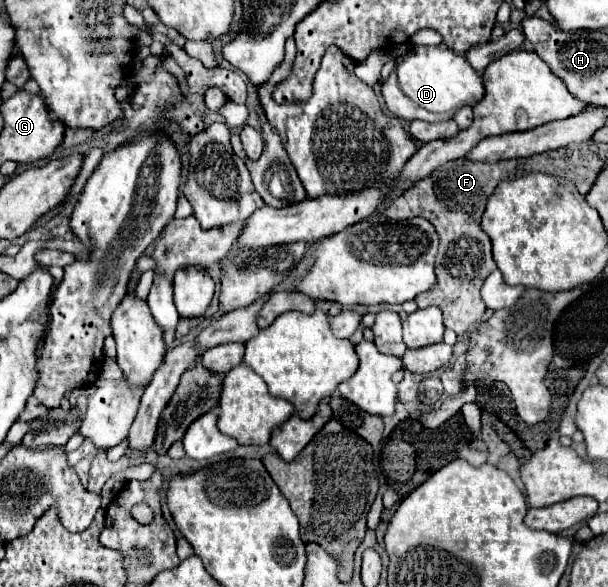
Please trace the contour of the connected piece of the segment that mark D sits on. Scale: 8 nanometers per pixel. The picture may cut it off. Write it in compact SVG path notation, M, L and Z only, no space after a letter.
M444 44L414 46L382 84L382 96L388 110L398 118L446 122L452 120L460 108L474 106L484 96L484 84L466 56L452 52Z

